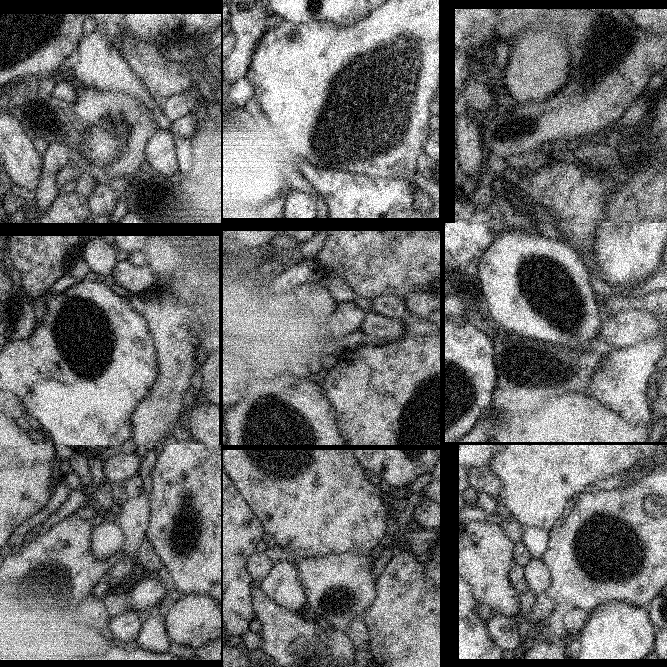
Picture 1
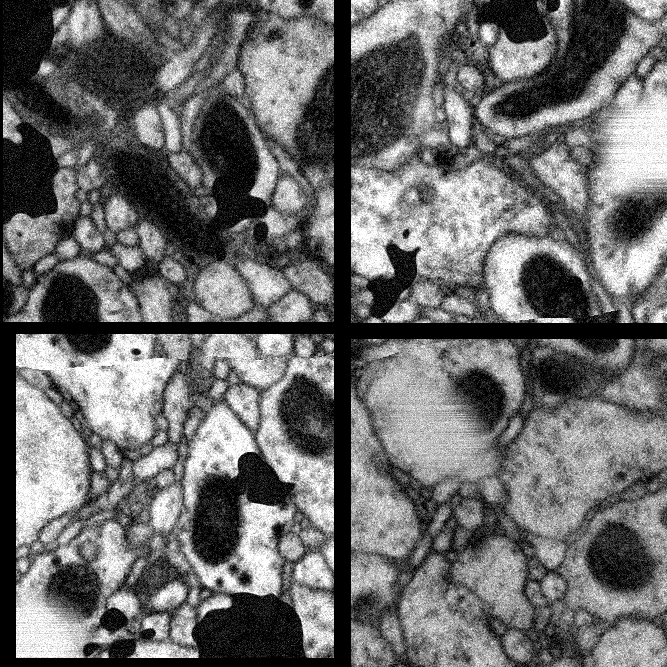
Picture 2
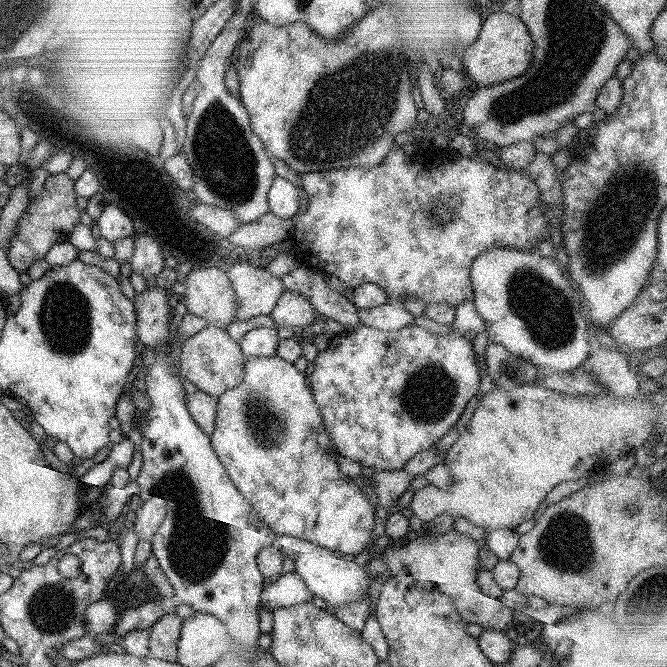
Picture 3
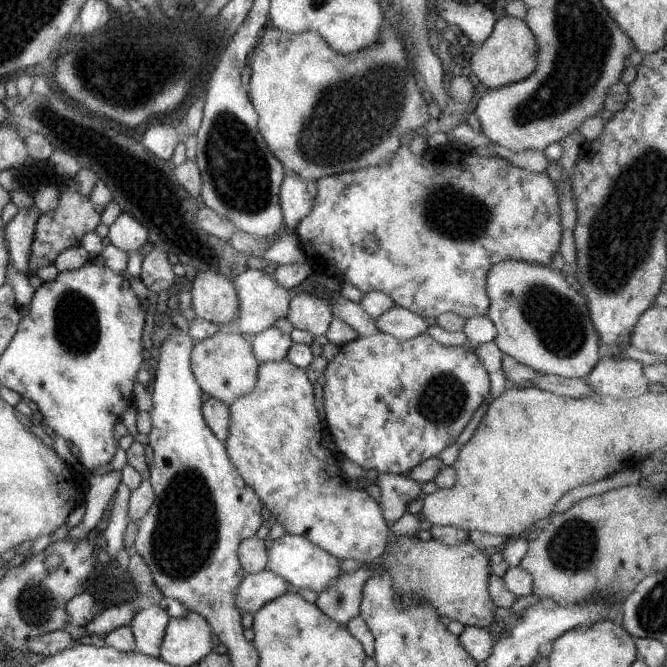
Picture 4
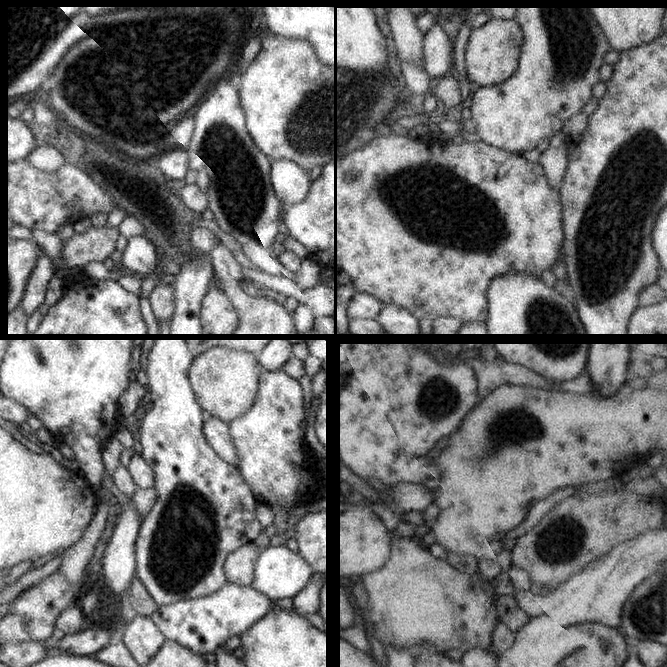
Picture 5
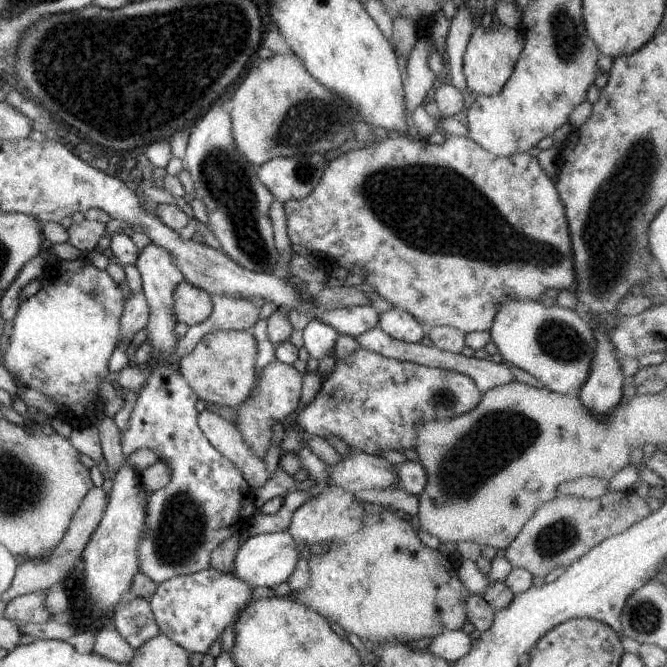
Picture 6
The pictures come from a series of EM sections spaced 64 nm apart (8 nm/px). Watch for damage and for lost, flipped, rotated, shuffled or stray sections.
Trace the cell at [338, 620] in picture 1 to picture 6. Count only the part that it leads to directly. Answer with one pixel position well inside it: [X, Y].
[267, 559]

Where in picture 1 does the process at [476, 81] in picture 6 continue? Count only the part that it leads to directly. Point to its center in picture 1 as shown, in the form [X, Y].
[539, 66]

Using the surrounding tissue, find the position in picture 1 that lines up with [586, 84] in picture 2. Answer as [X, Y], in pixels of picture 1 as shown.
[594, 102]

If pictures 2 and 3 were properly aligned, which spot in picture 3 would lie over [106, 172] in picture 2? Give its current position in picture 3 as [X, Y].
[105, 178]

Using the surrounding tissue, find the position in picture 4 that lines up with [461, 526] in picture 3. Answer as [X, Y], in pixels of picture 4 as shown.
[474, 531]

